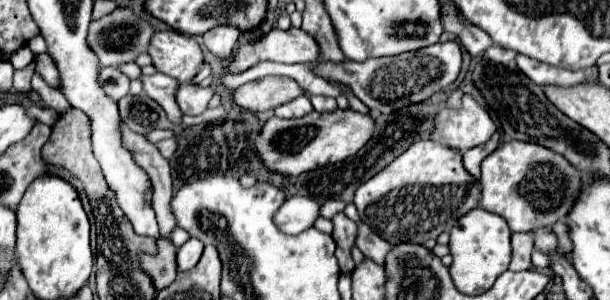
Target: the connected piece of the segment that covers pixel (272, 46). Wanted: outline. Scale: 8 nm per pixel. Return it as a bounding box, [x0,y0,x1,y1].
[229,28,319,72]

